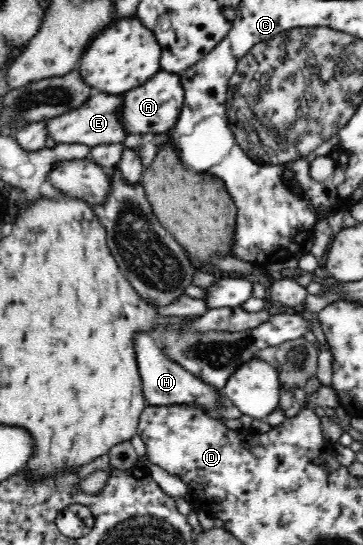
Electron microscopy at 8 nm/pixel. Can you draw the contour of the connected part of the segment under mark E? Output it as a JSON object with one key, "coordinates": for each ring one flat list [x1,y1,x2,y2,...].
{"coordinates":[[95,92,83,106,75,110,67,110,61,116,47,118,47,137,51,137,56,143,84,144,88,147,99,144,121,143,128,135,121,123,121,104,123,97,116,94]]}

